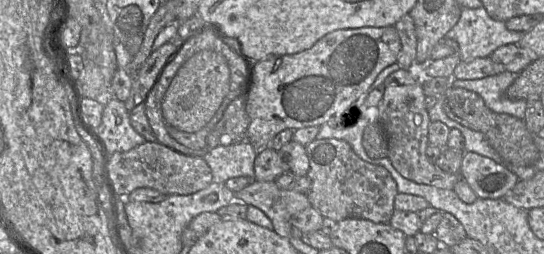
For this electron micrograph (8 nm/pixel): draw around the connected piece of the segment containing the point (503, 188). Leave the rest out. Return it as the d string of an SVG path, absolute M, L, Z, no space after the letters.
M465 152L459 174L478 198L503 199L519 181L509 166L513 165L495 162L475 152Z

